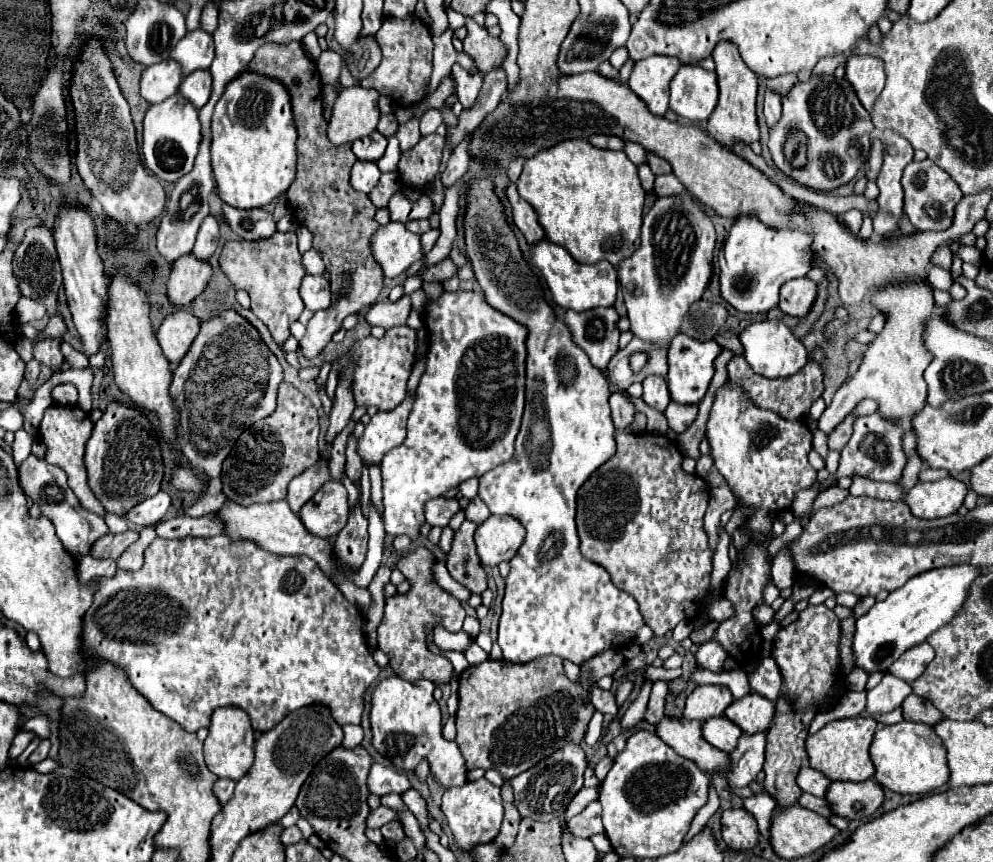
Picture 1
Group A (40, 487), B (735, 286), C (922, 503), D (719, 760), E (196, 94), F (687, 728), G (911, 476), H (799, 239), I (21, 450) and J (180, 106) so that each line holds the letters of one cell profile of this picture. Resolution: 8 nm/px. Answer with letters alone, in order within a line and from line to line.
A
B H
C
D F
E
G
I
J

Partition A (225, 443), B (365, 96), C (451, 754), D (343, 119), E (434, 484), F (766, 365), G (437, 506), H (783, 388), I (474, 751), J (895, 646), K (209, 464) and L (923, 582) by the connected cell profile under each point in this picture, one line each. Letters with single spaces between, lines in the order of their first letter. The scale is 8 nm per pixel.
A K
B D
C
E
F
G
H
I
J L

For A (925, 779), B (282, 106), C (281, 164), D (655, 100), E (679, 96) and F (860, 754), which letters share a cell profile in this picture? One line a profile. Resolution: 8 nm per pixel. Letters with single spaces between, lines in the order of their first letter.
A
B C
D
E
F

